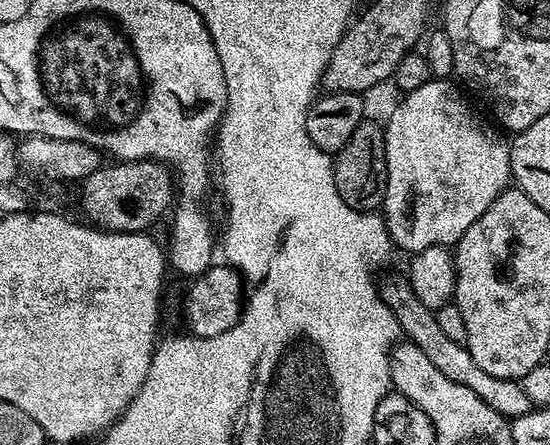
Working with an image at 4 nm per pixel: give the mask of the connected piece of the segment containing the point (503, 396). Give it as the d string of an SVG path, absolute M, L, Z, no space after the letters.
M406 273L391 274L387 278L387 283L382 283L381 293L385 304L393 312L399 324L400 331L405 335L406 341L412 342L430 360L444 376L449 376L449 380L457 380L457 384L465 384L469 392L477 392L493 412L497 412L502 418L513 420L517 416L525 416L533 409L531 398L526 395L522 381L514 378L502 378L501 376L489 376L474 361L473 356L469 356L466 345L457 340L453 340L437 324L437 316L434 310L430 310L413 292L411 279Z

